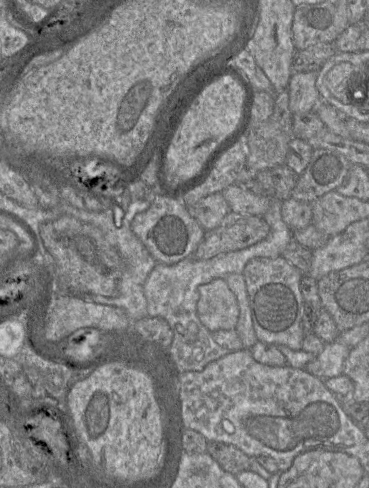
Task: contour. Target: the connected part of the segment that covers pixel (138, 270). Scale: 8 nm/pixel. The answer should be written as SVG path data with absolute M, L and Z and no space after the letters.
M132 199L121 220L121 226L116 226L112 208L105 208L102 211L88 211L74 206L57 205L54 208L62 215L70 215L85 223L98 227L106 240L118 251L124 260L124 272L118 281L118 295L116 297L105 297L98 294L74 294L86 302L94 302L102 305L109 305L122 308L132 321L132 324L141 318L148 317L147 300L144 295L144 283L155 267L157 261L151 256L143 243L137 238L131 229L131 223L136 214L147 210L151 202L145 199Z

